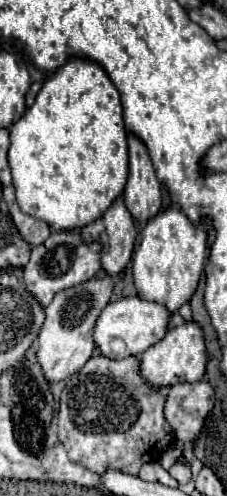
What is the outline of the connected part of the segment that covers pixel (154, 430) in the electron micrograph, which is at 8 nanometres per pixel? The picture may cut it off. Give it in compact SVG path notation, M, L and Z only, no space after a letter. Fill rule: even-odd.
M96 353L76 375L66 379L60 395L58 435L72 463L98 475L108 469L138 475L144 463L158 461L174 443L174 433L164 419L166 399L158 389L144 383L138 365L136 357L112 361Z

